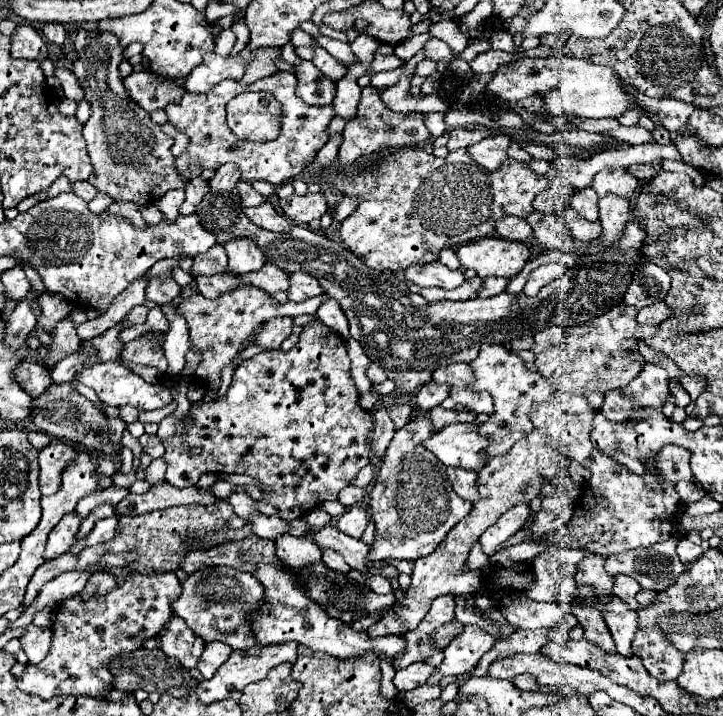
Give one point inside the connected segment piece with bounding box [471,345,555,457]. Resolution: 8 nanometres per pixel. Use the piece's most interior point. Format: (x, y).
(516, 392)

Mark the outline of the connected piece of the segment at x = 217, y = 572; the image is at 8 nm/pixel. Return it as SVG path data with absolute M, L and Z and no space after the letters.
M209 567L209 569L201 569L201 571L191 573L191 577L183 583L181 597L173 601L173 611L175 611L175 615L183 617L187 627L193 629L205 643L209 643L209 641L225 641L235 651L247 653L247 649L259 645L257 637L253 635L253 627L247 621L251 619L251 613L259 611L263 605L265 605L265 589L251 573L243 573L243 571L231 569L231 567Z

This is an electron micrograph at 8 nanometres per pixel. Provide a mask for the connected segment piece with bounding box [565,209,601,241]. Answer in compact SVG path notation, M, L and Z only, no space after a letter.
M567 209L565 213L569 213L569 229L575 241L593 241L601 235L601 223L589 223L583 217L577 217L577 213L573 213L573 209Z

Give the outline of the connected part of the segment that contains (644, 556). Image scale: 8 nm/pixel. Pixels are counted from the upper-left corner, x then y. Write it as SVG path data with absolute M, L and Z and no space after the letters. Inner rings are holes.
M669 537L653 547L641 547L625 553L615 553L605 559L605 571L609 575L629 575L641 589L663 591L671 585L677 575L683 573L683 563L677 557L677 541Z

